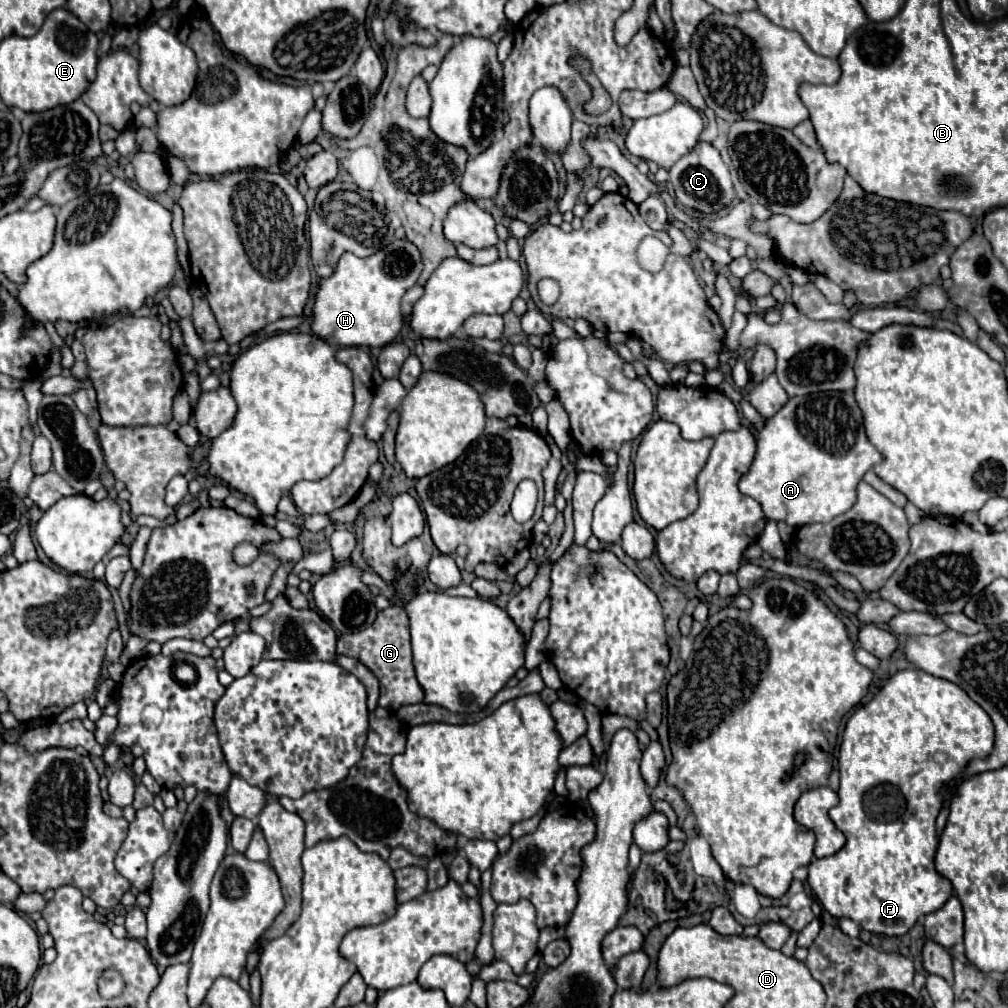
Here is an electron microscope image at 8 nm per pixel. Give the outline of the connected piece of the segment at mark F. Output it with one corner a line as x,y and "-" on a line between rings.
904,669
894,673
884,687
862,707
858,707
852,717
848,719
844,733
842,733
842,743
840,743
840,755
838,755
838,771
840,771
840,789
838,789
838,797
840,803
836,807
830,809
830,819
834,821
834,825
844,833
846,837
846,845
824,859
814,859
808,865
808,885
814,891
814,895
818,897
820,905
836,919
848,917
852,921
856,921
860,925
860,929
870,931
870,933
882,933
882,935
890,935
890,937
900,937
904,933
908,933
912,929
912,925
918,921
920,915
928,915
936,909
940,909
948,897
952,895
952,885
948,879
944,879
942,875
936,873
934,869
934,853
936,853
936,817
942,809
942,791
948,785
948,781
952,777
956,777
970,759
978,759
978,757
988,757
990,751
994,747
994,727
992,721
988,719
988,713
974,703
968,695
964,695
964,691
960,691
960,687
956,687
956,683
948,683
946,679
936,679
934,675
924,673
922,669

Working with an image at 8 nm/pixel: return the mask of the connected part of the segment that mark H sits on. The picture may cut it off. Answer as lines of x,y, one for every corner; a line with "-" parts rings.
406,239
394,241
366,259
344,253
334,273
324,279
316,291
310,323
312,333
330,345
342,347
384,347
392,343
402,327
402,295
418,281
420,271
420,253

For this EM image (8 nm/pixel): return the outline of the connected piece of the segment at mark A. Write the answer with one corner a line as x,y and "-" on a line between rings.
818,391
818,393
812,393
812,395
802,395
802,397
790,397
786,401
786,405
782,405
782,409
766,421
764,429
760,429
756,433
756,441
758,441
758,451
756,451
756,457
748,469
748,473
744,473
738,481
738,489
744,493
744,495
750,495
752,499
756,499
760,505
762,505
762,511
766,515
766,519
770,521
784,521
786,525
790,527
802,527
802,525
808,525
808,523
828,523
832,521
836,515
848,511
854,503
856,503
856,485
858,481
862,479
862,475
866,471
870,471
876,463
882,461
882,455
876,451
876,447
868,441
866,433
864,433
864,425
862,425
862,413
856,405
856,399
854,399
854,393
852,391

